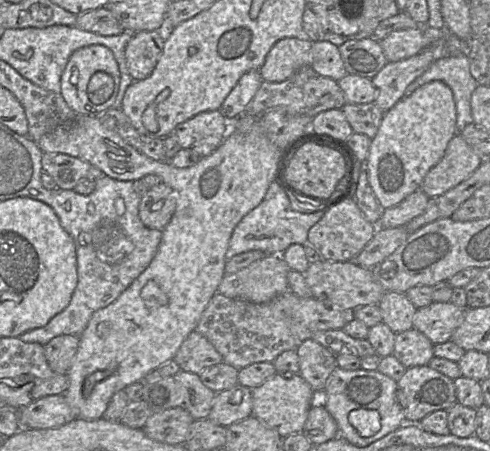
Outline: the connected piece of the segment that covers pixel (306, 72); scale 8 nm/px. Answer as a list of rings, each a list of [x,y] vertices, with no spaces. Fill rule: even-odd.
[[[309,66],[299,69],[283,82],[263,81],[253,100],[247,106],[245,114],[259,117],[274,107],[286,107],[298,114],[313,118],[322,111],[333,108],[341,109],[344,104],[346,104],[346,99],[338,81],[319,75]]]

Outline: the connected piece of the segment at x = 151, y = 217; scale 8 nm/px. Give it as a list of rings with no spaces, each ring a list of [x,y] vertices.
[[[165,183],[148,189],[139,204],[139,218],[150,228],[162,231],[171,221],[177,207],[175,191]]]

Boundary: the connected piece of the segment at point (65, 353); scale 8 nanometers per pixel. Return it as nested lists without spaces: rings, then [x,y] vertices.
[[[59,335],[45,346],[45,356],[50,368],[59,374],[66,374],[78,350],[80,337]]]

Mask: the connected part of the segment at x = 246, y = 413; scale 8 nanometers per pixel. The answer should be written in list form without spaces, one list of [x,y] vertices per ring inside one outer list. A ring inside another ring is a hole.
[[[237,383],[232,388],[216,393],[208,419],[229,427],[252,415],[252,389]]]

